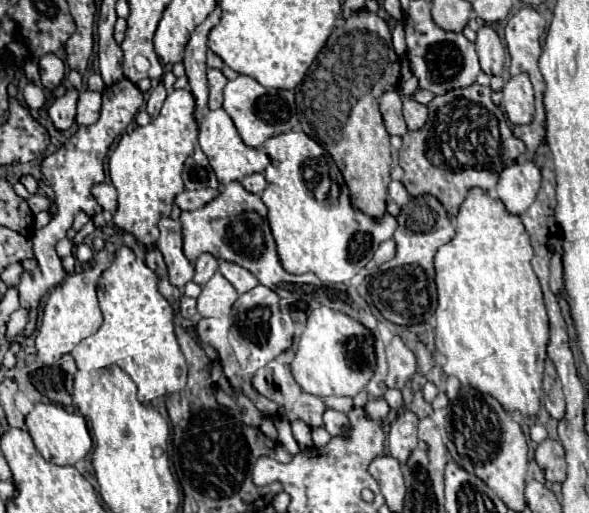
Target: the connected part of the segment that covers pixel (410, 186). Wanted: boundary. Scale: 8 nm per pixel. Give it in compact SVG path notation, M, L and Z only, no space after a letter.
M475 84L469 86L467 90L451 90L451 94L435 96L429 104L427 126L423 130L407 132L403 136L403 146L399 150L399 166L405 170L405 176L401 182L413 198L421 198L425 194L435 196L447 210L447 216L455 218L461 202L465 200L471 188L481 188L485 192L491 192L497 186L499 174L511 162L515 162L523 152L525 152L525 144L513 136L505 114L501 112L499 106L493 104L491 88L483 88Z

